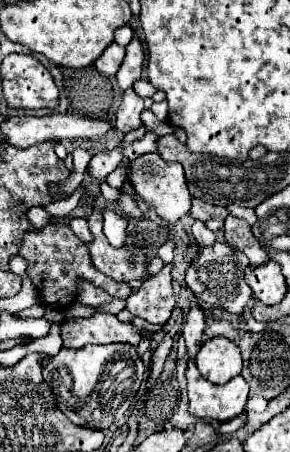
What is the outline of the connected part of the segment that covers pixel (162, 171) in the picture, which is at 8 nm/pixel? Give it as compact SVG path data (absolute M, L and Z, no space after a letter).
M147 153L147 155L141 155L139 159L131 161L129 171L131 171L129 181L135 189L135 195L141 201L149 203L157 211L157 215L163 217L169 225L173 225L175 221L179 221L183 215L189 213L193 197L187 189L183 167L179 167L179 163L167 163L157 153Z

